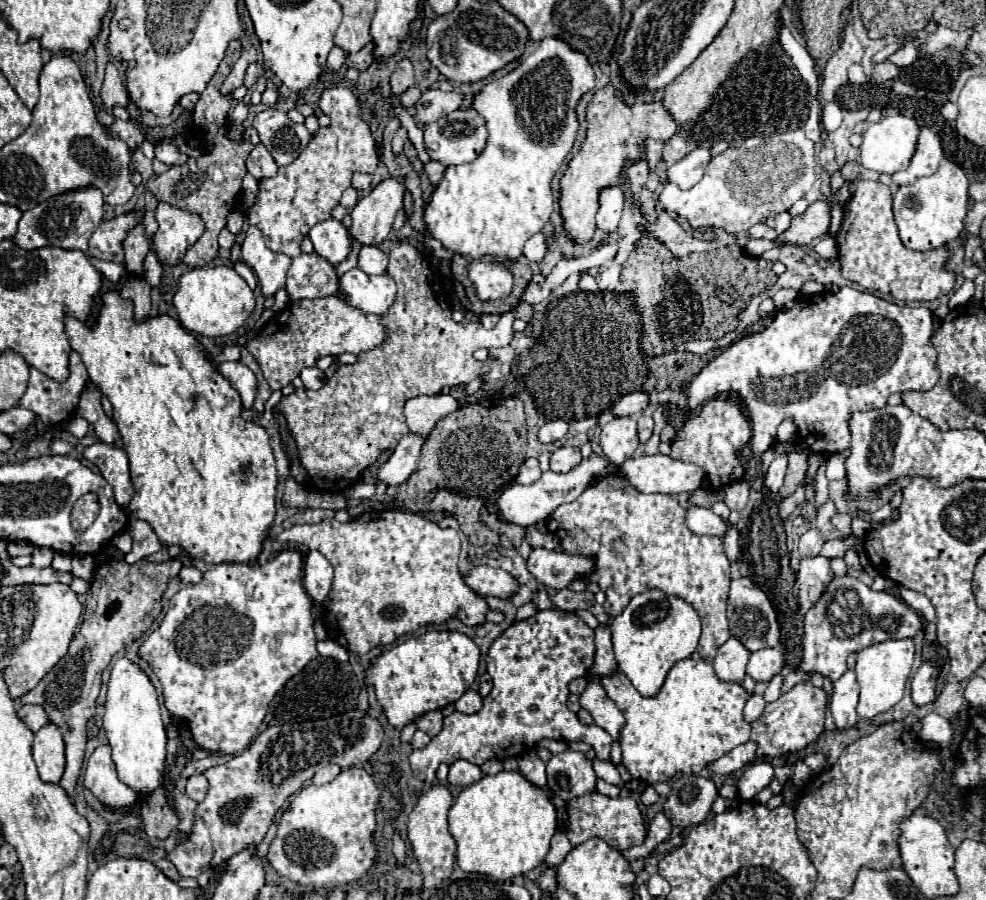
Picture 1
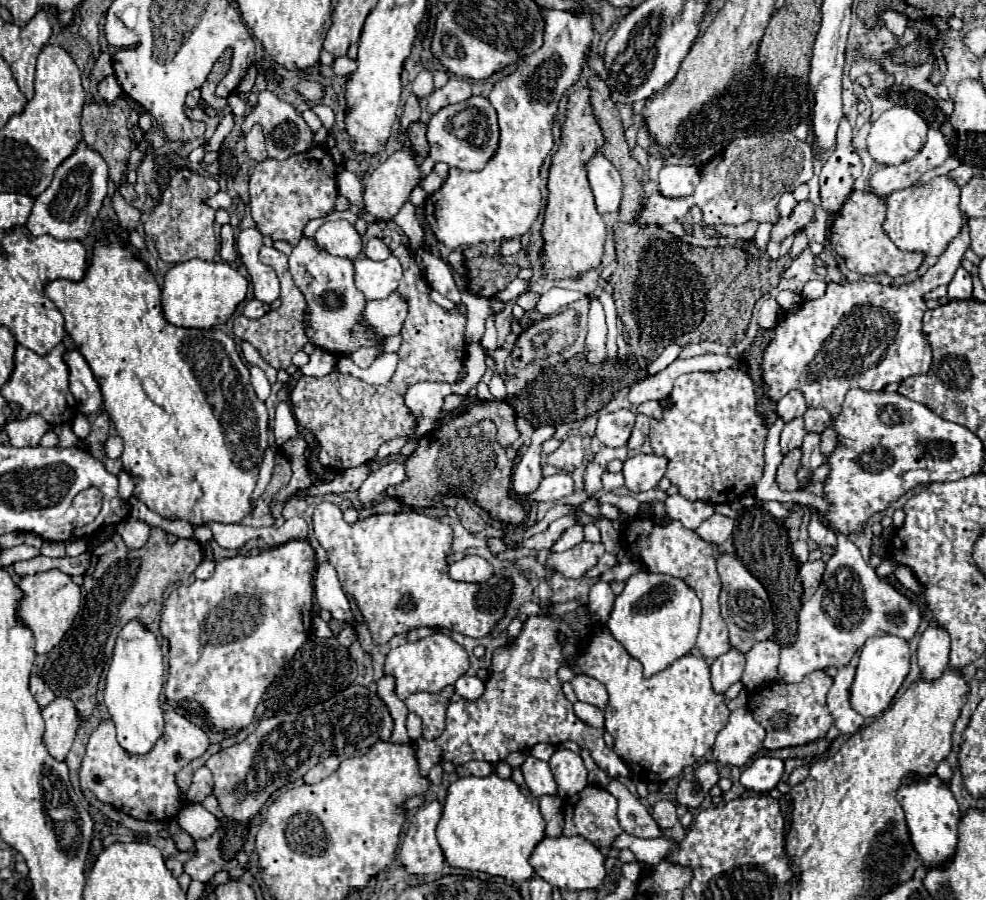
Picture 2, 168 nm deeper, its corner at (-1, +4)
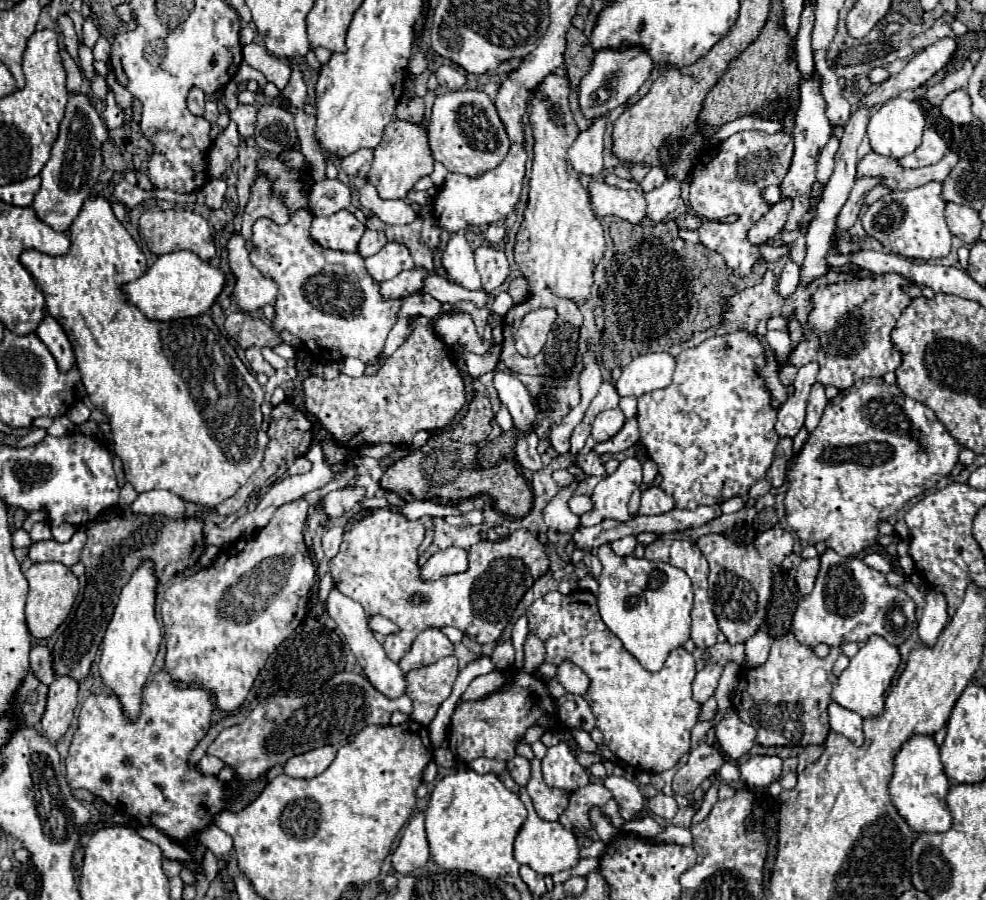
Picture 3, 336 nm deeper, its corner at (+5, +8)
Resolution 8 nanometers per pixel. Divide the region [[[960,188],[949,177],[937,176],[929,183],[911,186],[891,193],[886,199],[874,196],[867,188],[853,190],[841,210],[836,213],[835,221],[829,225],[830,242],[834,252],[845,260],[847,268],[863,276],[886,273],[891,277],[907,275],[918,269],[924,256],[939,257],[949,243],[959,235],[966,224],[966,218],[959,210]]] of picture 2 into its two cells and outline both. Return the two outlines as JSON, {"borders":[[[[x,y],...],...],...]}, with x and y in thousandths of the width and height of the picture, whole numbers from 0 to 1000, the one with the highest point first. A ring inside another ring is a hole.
{"borders":[[[[958,194],[950,196],[934,207],[919,208],[906,213],[898,224],[900,234],[899,243],[895,246],[896,257],[916,280],[952,286],[980,249],[980,242],[973,233],[974,209]]],[[[879,209],[865,211],[853,233],[848,237],[847,246],[841,250],[842,269],[846,280],[857,289],[859,298],[875,307],[899,303],[904,308],[920,306],[931,299],[937,283],[930,280],[916,280],[899,263],[895,246],[899,243],[898,221],[886,218]]]]}

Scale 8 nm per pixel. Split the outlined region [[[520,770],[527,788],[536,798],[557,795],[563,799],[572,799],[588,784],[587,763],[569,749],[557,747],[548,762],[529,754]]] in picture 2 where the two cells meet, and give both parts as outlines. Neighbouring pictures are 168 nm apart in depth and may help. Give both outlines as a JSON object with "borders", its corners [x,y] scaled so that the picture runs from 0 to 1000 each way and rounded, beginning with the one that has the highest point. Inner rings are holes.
{"borders":[[[[564,831],[556,850],[565,871],[565,884],[580,888],[596,871],[597,852],[592,843],[577,832]]],[[[537,838],[528,849],[527,856],[534,876],[544,887],[550,883],[565,883],[565,871],[556,847],[548,846]]]]}

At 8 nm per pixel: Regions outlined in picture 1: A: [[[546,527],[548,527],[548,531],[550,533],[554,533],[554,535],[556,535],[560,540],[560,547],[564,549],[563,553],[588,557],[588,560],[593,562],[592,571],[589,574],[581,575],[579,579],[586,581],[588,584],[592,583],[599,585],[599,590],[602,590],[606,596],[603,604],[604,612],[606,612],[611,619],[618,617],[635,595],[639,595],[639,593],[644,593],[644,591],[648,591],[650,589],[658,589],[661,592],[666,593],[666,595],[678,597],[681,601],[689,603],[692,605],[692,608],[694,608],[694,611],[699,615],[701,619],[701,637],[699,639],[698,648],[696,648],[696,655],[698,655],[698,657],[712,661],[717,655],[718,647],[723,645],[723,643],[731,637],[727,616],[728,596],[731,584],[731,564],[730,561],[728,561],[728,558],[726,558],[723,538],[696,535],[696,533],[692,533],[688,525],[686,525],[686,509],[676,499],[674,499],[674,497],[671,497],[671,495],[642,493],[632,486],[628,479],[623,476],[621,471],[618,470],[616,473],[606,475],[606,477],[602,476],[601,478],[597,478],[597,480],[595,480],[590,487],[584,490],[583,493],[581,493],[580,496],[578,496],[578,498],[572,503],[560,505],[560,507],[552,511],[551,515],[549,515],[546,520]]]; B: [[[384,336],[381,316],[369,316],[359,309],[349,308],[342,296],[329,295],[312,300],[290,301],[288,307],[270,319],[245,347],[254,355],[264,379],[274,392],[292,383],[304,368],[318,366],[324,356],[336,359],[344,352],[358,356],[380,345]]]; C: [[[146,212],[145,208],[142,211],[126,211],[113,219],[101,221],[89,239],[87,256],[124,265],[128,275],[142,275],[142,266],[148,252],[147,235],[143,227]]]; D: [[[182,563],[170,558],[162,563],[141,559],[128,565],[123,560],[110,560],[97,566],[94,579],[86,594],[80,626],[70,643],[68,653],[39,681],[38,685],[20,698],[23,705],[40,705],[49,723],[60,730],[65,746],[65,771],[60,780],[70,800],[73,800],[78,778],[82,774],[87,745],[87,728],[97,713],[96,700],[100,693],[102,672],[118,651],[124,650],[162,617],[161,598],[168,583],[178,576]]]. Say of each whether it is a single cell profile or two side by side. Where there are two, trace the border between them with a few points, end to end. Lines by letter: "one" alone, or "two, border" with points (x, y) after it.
A: one
B: one
C: two, border (142, 224), (137, 225), (122, 242), (125, 266)
D: one

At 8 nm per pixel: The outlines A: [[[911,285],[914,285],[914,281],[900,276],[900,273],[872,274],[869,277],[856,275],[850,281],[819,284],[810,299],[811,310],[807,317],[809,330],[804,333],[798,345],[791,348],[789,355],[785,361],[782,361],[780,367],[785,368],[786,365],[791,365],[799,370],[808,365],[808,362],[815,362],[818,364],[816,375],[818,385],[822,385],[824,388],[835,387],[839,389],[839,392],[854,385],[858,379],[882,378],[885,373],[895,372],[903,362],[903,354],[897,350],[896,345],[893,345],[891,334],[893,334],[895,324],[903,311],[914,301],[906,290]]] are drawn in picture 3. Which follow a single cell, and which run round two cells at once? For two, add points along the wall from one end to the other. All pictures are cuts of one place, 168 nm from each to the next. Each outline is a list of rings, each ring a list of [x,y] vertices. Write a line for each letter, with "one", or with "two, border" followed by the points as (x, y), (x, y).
A: one

